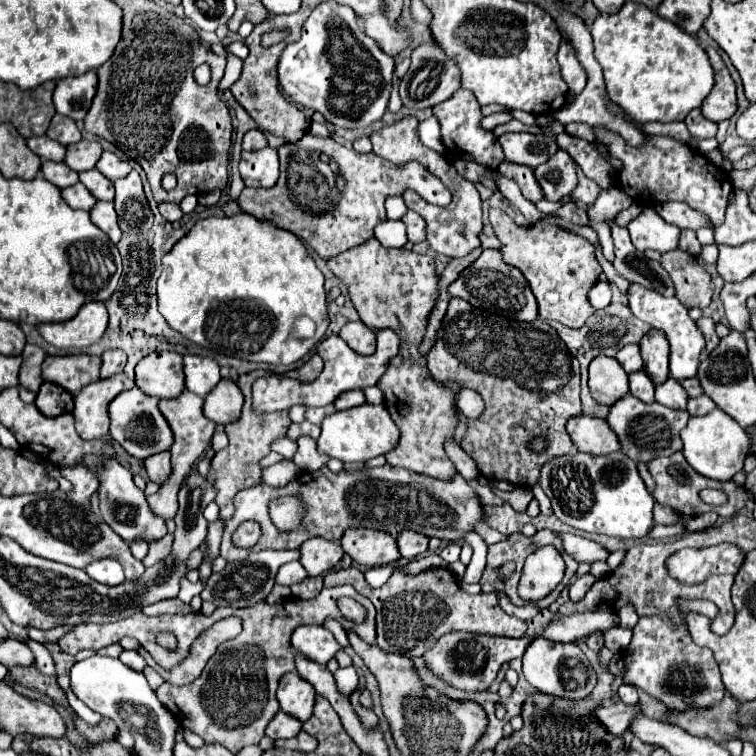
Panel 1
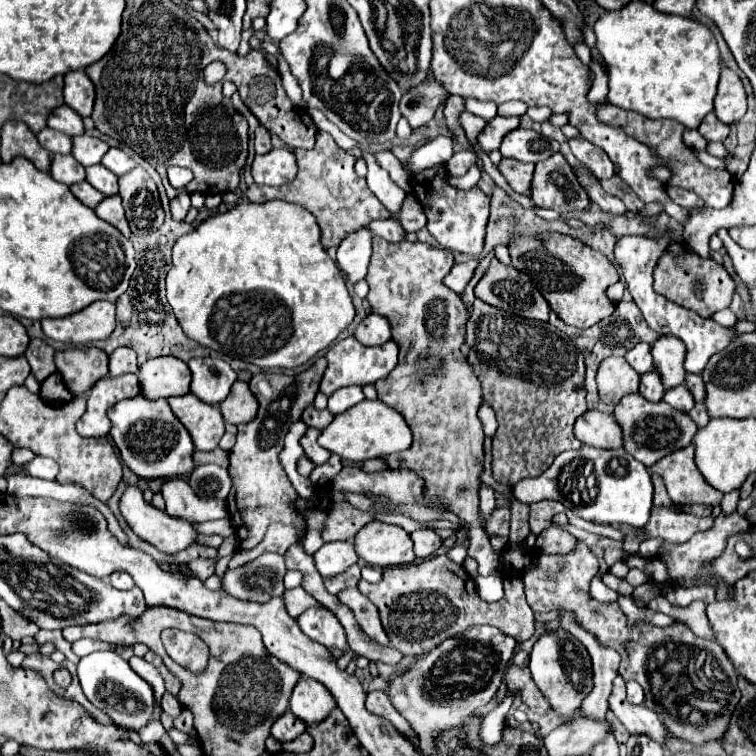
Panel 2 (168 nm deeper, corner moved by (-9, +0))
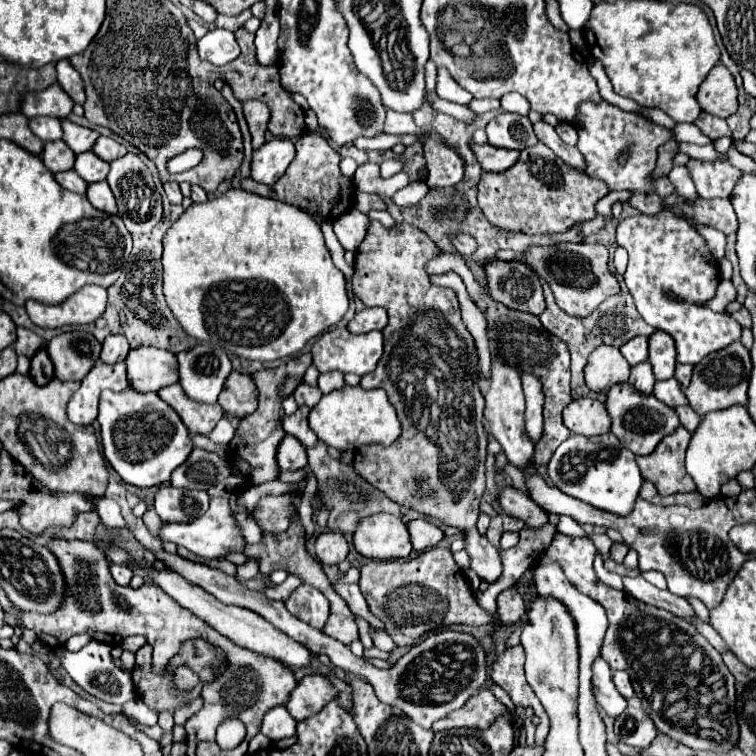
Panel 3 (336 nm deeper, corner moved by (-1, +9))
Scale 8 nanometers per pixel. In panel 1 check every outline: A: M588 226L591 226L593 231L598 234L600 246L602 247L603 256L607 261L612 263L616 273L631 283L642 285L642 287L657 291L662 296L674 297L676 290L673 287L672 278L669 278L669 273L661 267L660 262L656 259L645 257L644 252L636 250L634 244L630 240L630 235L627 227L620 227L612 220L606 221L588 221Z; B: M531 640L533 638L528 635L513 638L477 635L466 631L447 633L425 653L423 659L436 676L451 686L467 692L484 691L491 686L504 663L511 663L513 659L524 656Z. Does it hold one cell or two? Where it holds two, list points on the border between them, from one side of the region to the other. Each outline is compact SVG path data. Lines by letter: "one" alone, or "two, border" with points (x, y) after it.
A: two, border (609, 222), (608, 225), (614, 246), (614, 256), (611, 262)
B: one

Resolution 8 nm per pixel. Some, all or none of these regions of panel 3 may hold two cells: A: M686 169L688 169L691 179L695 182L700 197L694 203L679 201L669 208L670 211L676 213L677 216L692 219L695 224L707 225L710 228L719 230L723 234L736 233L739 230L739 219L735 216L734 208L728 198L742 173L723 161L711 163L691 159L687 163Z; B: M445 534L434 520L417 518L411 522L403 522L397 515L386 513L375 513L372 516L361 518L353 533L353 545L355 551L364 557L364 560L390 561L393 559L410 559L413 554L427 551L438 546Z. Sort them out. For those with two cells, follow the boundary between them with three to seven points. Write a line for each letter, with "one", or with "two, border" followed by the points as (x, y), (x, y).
A: two, border (699, 197), (713, 198), (727, 199)
B: two, border (406, 523), (409, 538), (413, 553)

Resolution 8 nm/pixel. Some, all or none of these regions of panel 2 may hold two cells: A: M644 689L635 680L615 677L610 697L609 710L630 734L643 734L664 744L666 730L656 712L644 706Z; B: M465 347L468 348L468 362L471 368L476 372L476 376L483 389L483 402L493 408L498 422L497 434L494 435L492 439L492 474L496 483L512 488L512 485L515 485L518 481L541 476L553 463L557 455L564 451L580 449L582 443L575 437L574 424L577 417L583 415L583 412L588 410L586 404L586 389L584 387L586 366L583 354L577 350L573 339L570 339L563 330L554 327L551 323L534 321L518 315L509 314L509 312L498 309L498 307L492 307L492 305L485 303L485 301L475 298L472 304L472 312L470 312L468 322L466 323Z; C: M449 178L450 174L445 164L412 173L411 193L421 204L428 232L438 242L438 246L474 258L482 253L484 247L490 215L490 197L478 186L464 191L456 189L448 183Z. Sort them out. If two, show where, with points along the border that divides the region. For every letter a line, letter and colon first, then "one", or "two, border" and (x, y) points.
A: two, border (626, 680), (625, 697), (632, 704), (642, 705)
B: one
C: one

